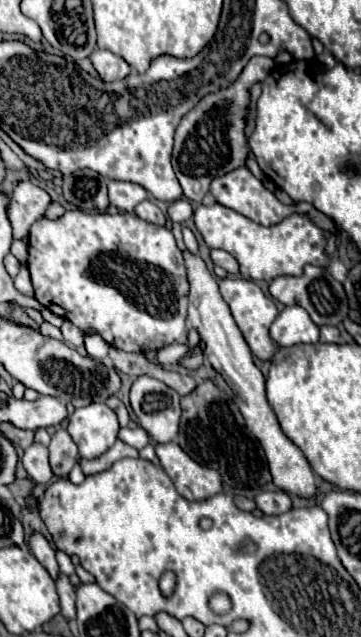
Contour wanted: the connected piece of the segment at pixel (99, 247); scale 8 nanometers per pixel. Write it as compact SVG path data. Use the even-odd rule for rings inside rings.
M71 210L71 212L65 212L57 220L41 218L31 226L31 232L29 232L29 262L27 262L27 268L31 272L31 280L33 280L33 286L35 286L35 298L45 308L49 308L53 314L73 322L81 332L99 334L113 348L119 348L119 350L125 350L125 352L147 352L147 350L165 348L169 344L187 344L187 336L189 336L189 326L187 326L187 288L189 288L187 270L185 270L185 264L183 264L183 252L177 248L173 232L169 228L149 224L145 220L139 220L135 214L127 214L127 212L119 212L119 214L111 216L111 214L85 214L81 210Z

